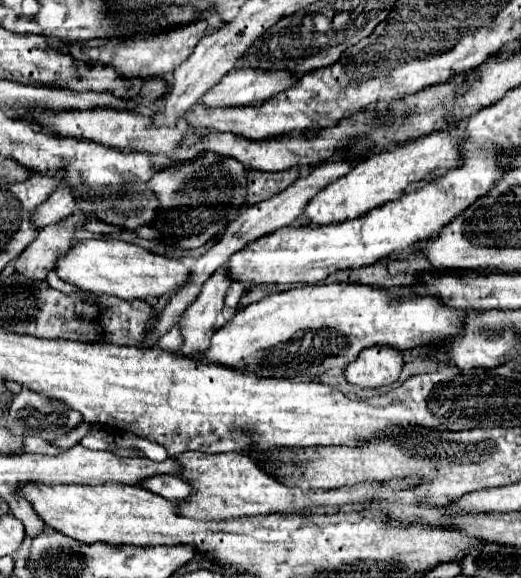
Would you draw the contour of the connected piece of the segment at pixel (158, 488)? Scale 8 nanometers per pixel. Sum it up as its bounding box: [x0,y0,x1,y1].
[142,476,194,500]

